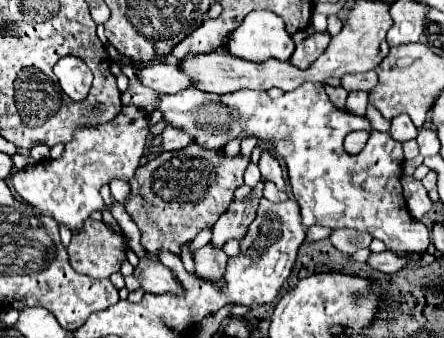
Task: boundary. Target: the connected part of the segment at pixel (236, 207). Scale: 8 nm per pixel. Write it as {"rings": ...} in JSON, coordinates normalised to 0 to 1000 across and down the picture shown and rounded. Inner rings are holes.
{"rings":[[[581,541],[559,595],[523,595],[514,624],[482,660],[473,707],[473,725],[482,737],[500,737],[505,719],[518,707],[545,713],[554,701],[559,666],[568,660],[568,642],[577,630],[577,595],[590,583],[590,559],[595,547]]]}

